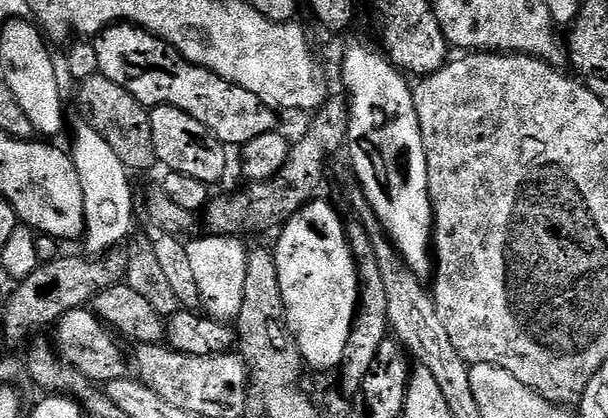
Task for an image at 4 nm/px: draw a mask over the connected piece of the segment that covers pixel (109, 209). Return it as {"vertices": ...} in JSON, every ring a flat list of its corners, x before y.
{"vertices":[[78,122,73,135,71,154,73,164,81,177,85,198,85,230,83,240,90,256,101,257,122,246,133,231,133,187,129,184,130,172,116,149,88,123]]}

